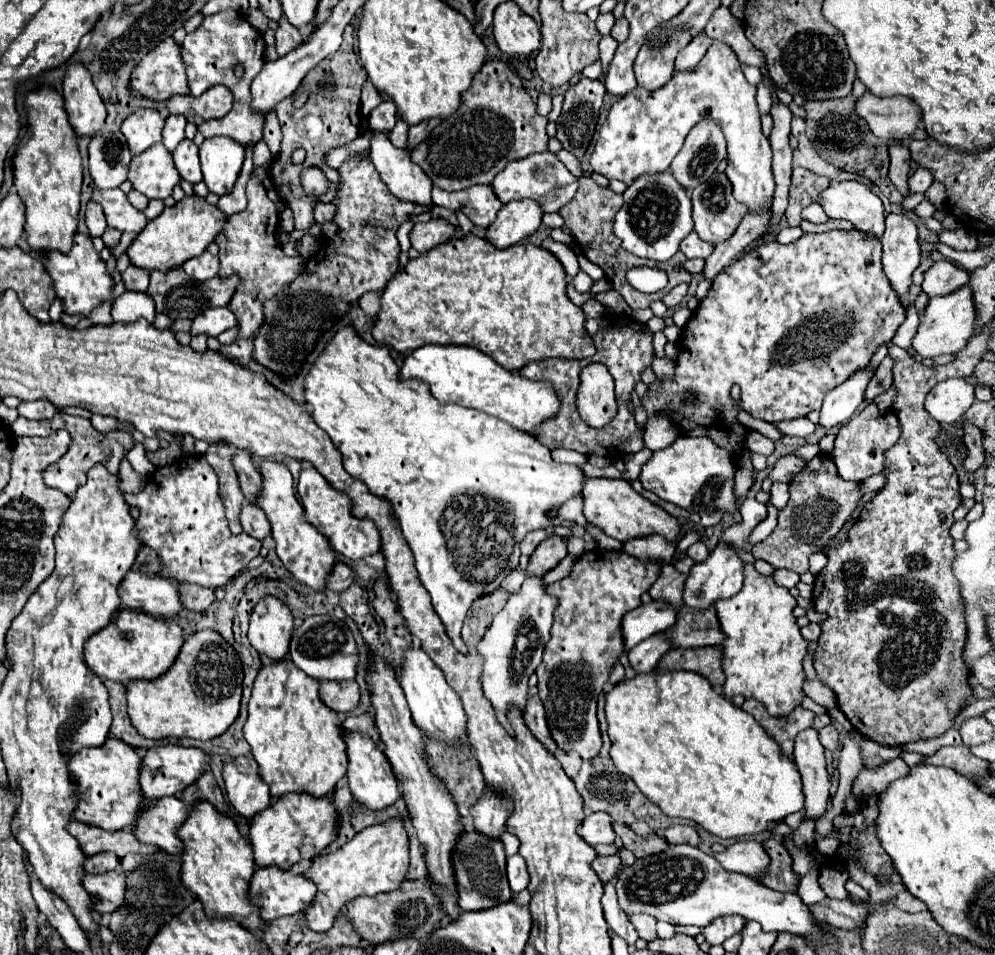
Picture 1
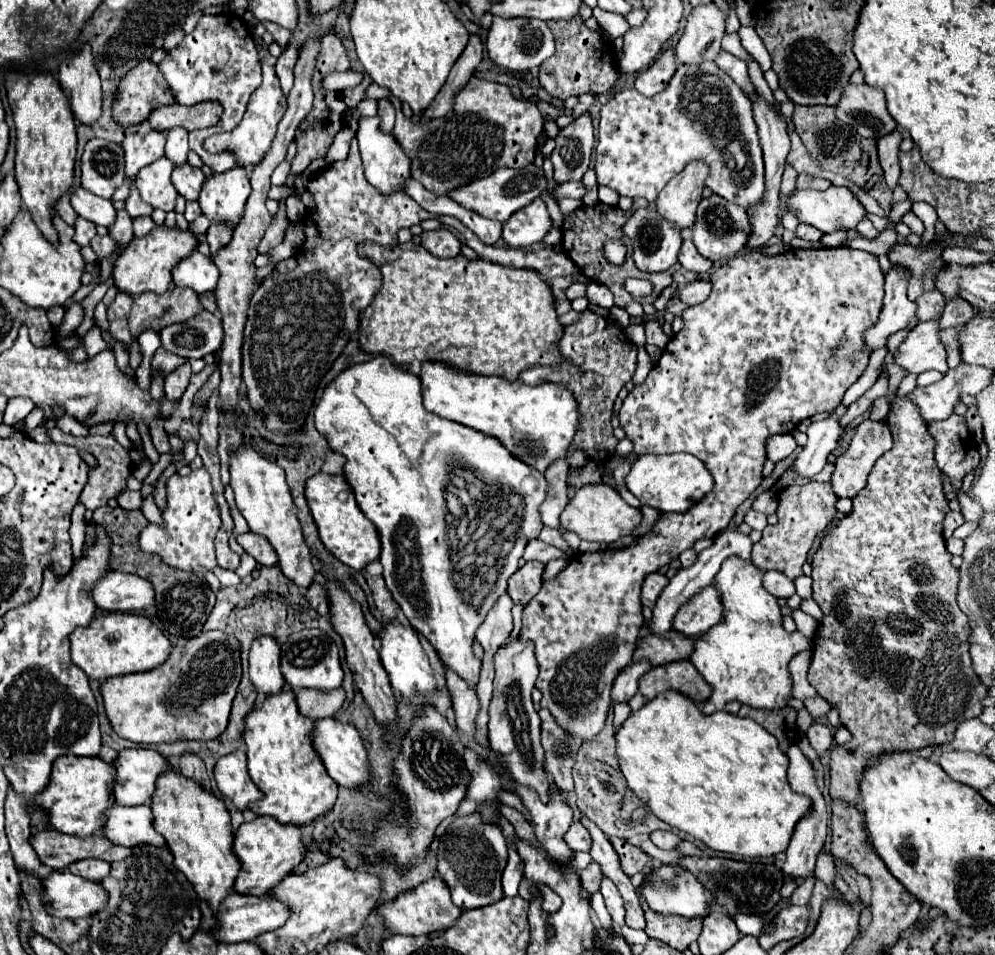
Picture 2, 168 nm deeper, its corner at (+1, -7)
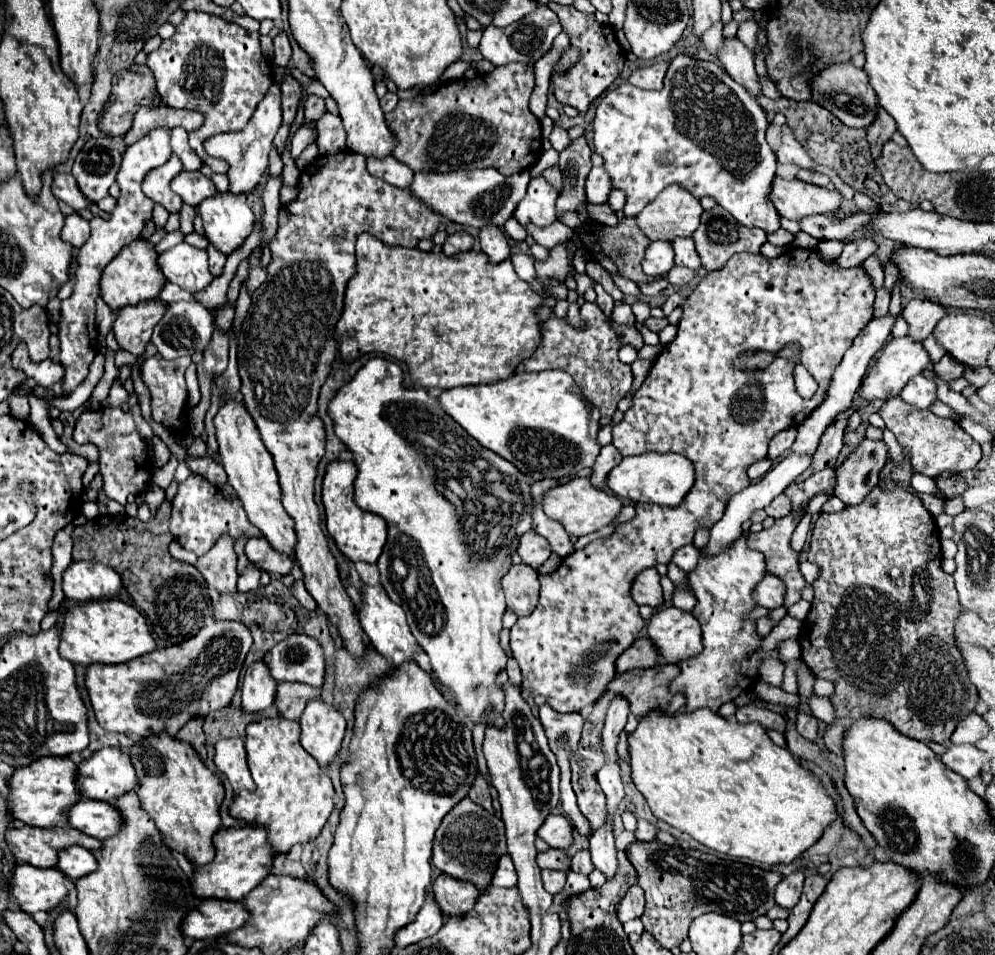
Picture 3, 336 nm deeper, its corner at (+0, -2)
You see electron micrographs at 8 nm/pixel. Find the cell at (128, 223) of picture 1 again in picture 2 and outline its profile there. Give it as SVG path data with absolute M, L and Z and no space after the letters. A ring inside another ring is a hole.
M76 187L70 195L70 203L74 207L74 211L78 213L78 217L88 219L96 225L104 225L110 227L116 221L116 209L112 207L112 201L102 199L90 191L86 191L84 187Z

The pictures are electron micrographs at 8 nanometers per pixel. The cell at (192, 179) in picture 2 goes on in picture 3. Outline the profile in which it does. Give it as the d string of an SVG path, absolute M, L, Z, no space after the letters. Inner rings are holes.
M181 172L173 178L171 182L171 190L177 192L185 204L191 204L191 206L199 206L205 198L213 196L213 192L217 190L213 186L213 182L203 176L201 172Z

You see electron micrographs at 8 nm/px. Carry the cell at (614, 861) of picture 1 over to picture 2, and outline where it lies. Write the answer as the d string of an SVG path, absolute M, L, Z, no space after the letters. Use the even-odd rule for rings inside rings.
M590 861L590 865L582 871L582 889L586 889L588 893L596 893L602 881L602 869L598 863Z

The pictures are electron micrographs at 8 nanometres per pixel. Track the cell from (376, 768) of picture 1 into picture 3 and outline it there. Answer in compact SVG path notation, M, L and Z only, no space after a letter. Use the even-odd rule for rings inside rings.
M313 700L307 704L301 720L301 746L327 768L339 754L347 722L341 712L323 700Z

